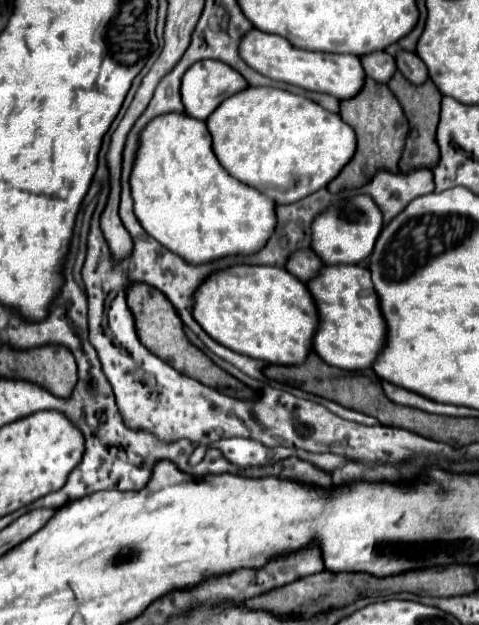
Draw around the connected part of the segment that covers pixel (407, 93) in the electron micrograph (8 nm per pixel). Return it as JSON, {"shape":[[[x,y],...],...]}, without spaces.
{"shape":[[[394,72],[394,76],[388,82],[388,88],[398,96],[398,102],[404,108],[404,114],[410,122],[410,132],[408,132],[408,140],[400,158],[400,170],[408,172],[408,170],[416,170],[416,168],[434,168],[440,160],[440,152],[438,152],[438,144],[436,144],[436,126],[438,126],[438,114],[440,114],[440,90],[434,86],[432,80],[426,80],[424,84],[416,86],[408,80],[404,80],[404,76],[400,76],[400,72]]]}

